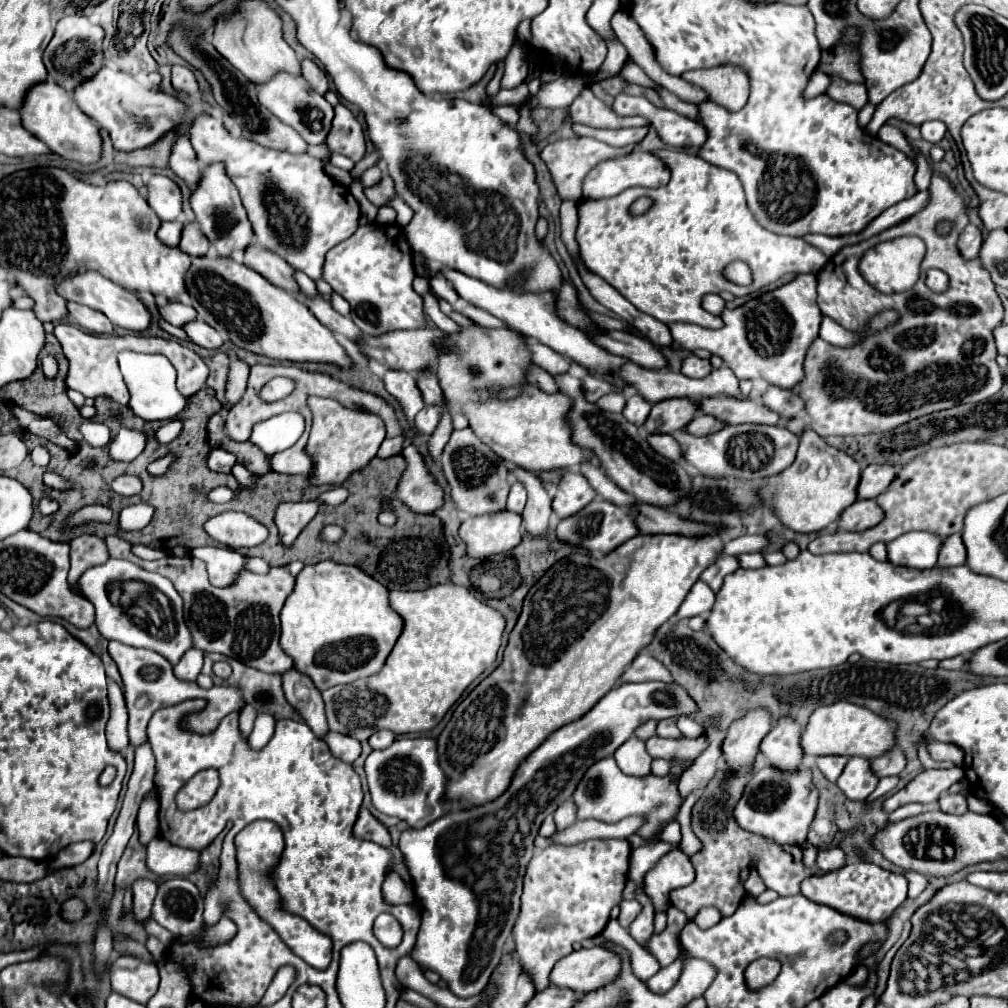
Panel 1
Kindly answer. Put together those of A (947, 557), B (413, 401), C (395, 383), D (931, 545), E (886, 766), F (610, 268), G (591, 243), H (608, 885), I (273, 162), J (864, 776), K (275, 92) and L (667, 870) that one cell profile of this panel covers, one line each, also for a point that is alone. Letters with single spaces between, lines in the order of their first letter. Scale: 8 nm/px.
A
B C
D
E
F G
H
I
J
K
L

